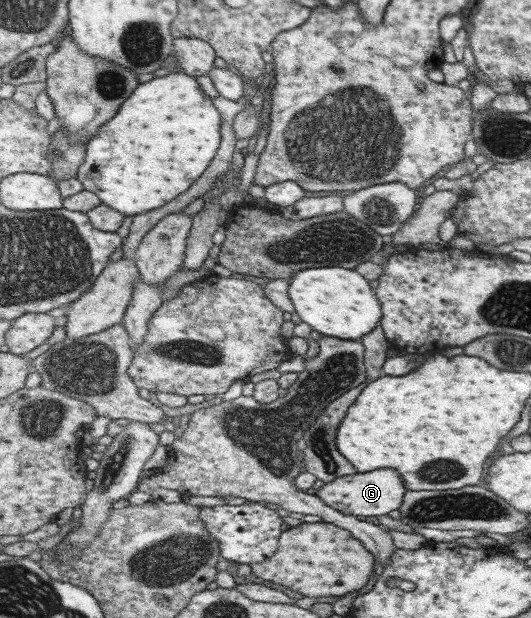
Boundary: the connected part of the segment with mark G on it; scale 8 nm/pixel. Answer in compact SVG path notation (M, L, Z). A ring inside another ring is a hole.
M378 469L376 473L353 473L333 479L322 485L315 496L319 497L326 506L340 513L349 516L376 517L398 509L403 504L405 491L406 487L394 469Z

